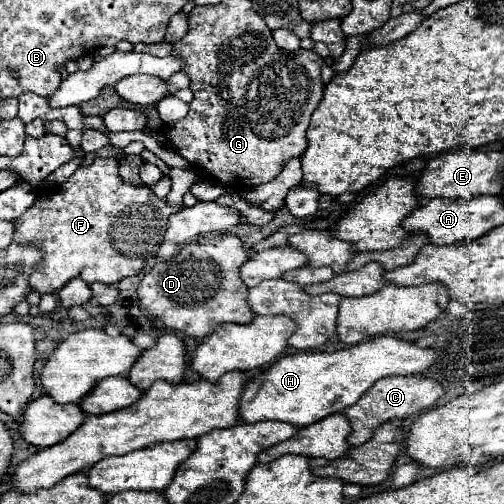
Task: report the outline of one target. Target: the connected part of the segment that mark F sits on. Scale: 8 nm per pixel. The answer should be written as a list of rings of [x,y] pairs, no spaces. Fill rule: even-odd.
[[[94,159],[90,165],[76,169],[76,173],[54,193],[40,193],[36,197],[36,203],[20,219],[16,219],[14,241],[36,243],[44,251],[44,259],[36,265],[36,271],[30,279],[32,289],[38,293],[56,293],[74,277],[82,277],[82,281],[88,285],[96,281],[116,285],[124,277],[136,275],[144,267],[146,259],[156,255],[164,241],[168,217],[182,209],[184,205],[178,205],[178,209],[166,205],[166,201],[158,199],[146,185],[132,185],[122,181],[116,159]]]

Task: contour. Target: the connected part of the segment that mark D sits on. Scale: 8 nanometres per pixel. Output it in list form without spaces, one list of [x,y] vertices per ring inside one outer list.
[[[218,235],[212,241],[188,243],[170,261],[154,265],[138,285],[142,313],[158,327],[172,329],[194,339],[204,339],[220,323],[248,323],[252,311],[246,303],[248,289],[240,279],[240,265],[248,261],[248,249],[234,235]]]

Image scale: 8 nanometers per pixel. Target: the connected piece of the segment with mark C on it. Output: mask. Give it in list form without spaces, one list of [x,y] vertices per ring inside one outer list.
[[[420,375],[416,377],[384,377],[380,381],[376,381],[362,397],[356,405],[344,409],[346,419],[350,421],[350,435],[348,435],[348,443],[350,445],[362,445],[366,443],[374,429],[380,427],[386,421],[392,419],[406,419],[414,413],[422,413],[426,409],[430,409],[440,397],[444,395],[444,389],[440,387],[440,383],[432,381],[432,379],[424,379]]]

